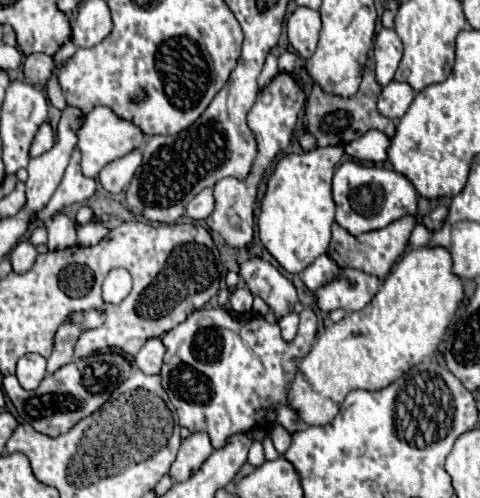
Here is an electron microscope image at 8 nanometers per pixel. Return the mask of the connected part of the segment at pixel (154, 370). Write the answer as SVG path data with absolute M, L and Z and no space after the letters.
M152 338L148 340L142 350L136 354L134 364L136 368L140 368L144 374L160 374L160 366L162 366L162 356L164 356L166 348L162 344L160 338Z

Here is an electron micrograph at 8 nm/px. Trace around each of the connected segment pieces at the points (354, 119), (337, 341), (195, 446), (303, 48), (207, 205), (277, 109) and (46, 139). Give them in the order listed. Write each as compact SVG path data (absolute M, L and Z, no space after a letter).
M370 58L366 62L364 78L362 78L362 84L360 84L360 90L356 92L356 96L338 98L338 96L326 94L320 86L314 86L306 100L302 126L306 126L308 134L314 136L316 146L344 146L372 128L376 128L376 130L384 132L388 138L392 138L396 132L394 122L376 110L376 100L380 96L380 90L382 90L382 86L376 82L376 76L374 76L374 60Z
M422 246L408 250L390 270L378 294L366 304L366 308L358 312L346 314L340 322L330 324L318 334L316 344L310 354L300 362L296 380L290 386L288 402L298 410L304 424L322 426L334 420L344 396L350 390L380 390L398 380L408 368L420 364L424 358L436 354L438 344L464 296L462 280L452 272L452 256L442 246Z
M196 432L190 438L182 440L182 446L178 450L176 460L172 462L170 476L174 482L188 480L212 454L212 444L204 432Z
M298 8L288 18L288 40L300 56L304 58L312 56L318 44L318 34L320 34L320 14L316 10Z
M204 188L200 194L196 194L188 204L186 204L186 216L192 220L202 220L208 218L214 210L214 196L212 188Z
M280 72L268 86L264 86L260 90L260 94L256 98L256 104L248 112L248 126L256 134L256 142L258 142L258 156L256 156L256 162L254 162L254 168L252 168L250 174L256 174L256 176L264 174L266 168L270 166L270 162L282 150L288 148L292 132L294 132L296 122L298 122L298 112L304 108L304 100L306 100L306 96L304 96L302 88L286 72Z
M44 122L36 136L34 136L34 142L32 142L32 148L30 148L30 156L40 156L44 152L48 152L50 148L54 146L54 130L50 128L48 122Z

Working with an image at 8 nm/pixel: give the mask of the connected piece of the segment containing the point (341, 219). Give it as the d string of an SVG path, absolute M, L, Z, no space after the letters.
M356 160L342 162L332 178L332 196L336 202L336 222L350 230L350 234L358 236L368 230L378 230L388 226L390 222L416 212L418 196L414 186L406 176L384 168L384 166L366 166Z

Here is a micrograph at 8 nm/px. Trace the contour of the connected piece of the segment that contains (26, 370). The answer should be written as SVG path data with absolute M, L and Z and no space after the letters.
M26 354L16 364L16 378L22 388L34 390L46 376L46 358L40 354Z

